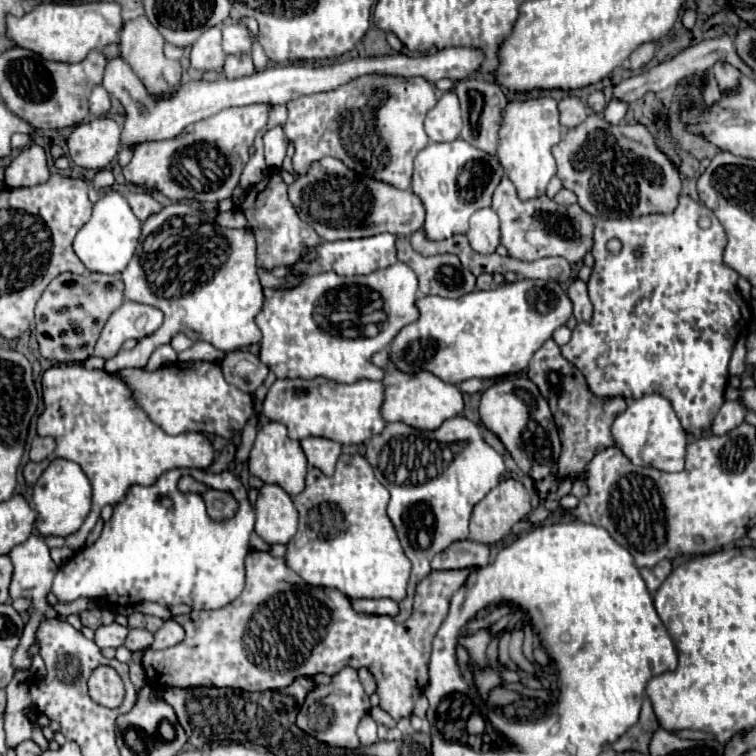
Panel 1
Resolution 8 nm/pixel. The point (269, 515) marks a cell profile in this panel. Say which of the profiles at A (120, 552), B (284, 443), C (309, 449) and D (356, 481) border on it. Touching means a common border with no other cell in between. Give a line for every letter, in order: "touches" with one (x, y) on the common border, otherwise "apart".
A: touches (254, 518)
B: touches (280, 486)
C: apart
D: touches (298, 519)

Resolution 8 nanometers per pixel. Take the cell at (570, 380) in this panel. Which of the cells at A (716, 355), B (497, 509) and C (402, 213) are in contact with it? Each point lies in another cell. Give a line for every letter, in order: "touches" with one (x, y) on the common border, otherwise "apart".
A: touches (585, 382)
B: apart
C: apart

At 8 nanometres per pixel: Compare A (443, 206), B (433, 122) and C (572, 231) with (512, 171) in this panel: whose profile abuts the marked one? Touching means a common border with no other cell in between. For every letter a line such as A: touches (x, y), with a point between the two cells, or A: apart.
A: touches (501, 165)
B: apart
C: touches (517, 192)

